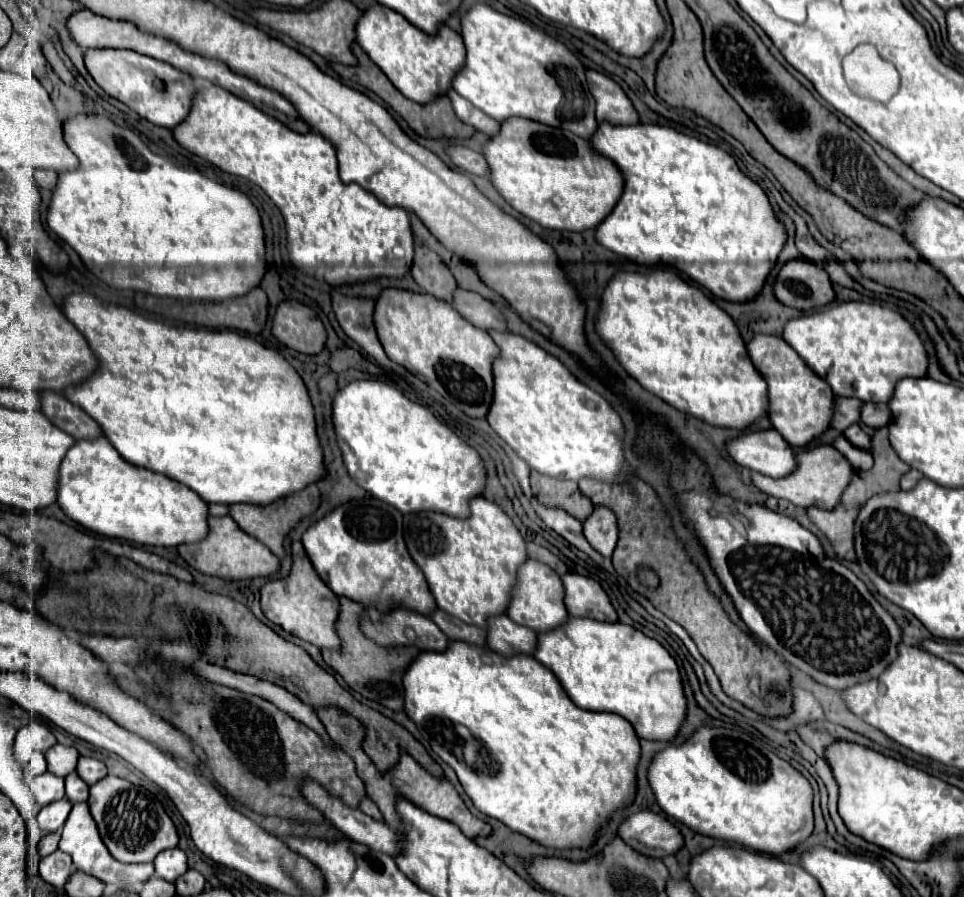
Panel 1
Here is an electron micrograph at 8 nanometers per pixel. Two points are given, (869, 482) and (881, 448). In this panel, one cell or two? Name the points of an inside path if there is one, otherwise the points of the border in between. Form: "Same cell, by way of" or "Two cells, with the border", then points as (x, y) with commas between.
Same cell, by way of (872, 481)

